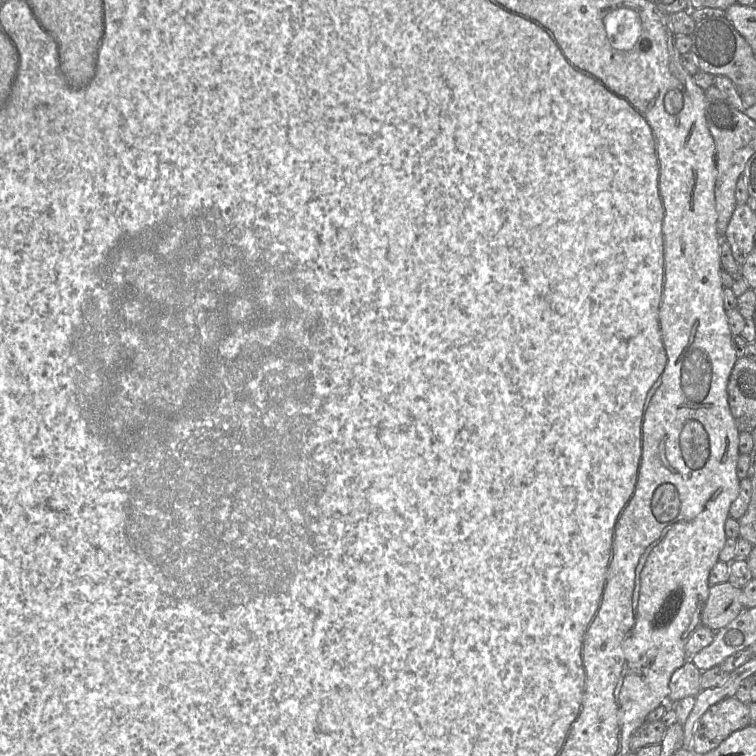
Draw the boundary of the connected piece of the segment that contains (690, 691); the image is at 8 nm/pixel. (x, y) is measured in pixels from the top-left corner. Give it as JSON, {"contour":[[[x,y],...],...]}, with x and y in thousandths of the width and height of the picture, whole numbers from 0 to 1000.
{"contour":[[[909,873],[888,894],[882,931],[890,931],[903,923],[919,922],[927,914],[927,890],[913,873]]]}

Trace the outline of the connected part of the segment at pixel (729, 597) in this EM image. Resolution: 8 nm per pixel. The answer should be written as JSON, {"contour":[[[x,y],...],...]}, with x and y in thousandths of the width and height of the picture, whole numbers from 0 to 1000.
{"contour":[[[963,769],[939,775],[926,828],[950,835],[970,821],[984,807],[980,782],[981,779],[971,776]]]}

